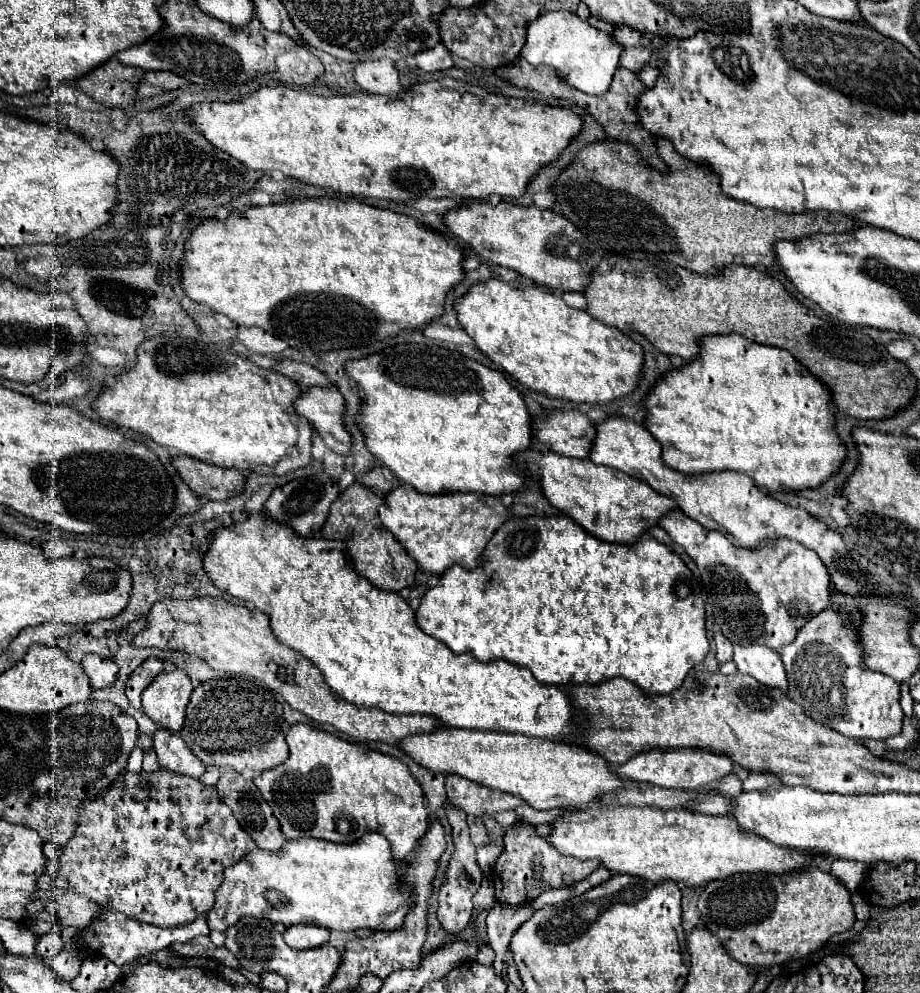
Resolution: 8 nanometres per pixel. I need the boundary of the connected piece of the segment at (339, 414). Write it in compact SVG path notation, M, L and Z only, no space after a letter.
M308 387L302 391L300 399L294 403L296 407L296 413L310 419L314 423L314 429L316 433L312 438L312 458L320 460L324 456L324 451L330 449L338 455L350 455L352 451L352 437L350 433L346 431L344 423L342 423L342 417L344 417L344 411L346 411L346 401L344 397L340 395L338 389L326 389L326 387Z

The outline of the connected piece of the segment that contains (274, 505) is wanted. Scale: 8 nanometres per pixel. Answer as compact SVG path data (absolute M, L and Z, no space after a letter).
M318 473L302 479L294 479L286 485L280 485L272 491L272 495L264 503L264 515L268 515L272 521L280 525L288 525L296 531L300 537L316 537L320 527L324 525L328 517L330 503L340 495L340 489L336 481L332 481L328 475Z

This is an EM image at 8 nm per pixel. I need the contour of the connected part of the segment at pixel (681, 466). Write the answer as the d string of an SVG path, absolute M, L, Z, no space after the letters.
M738 333L712 335L700 341L700 355L680 369L668 371L648 395L644 427L662 443L668 467L686 475L712 471L742 471L764 491L796 493L826 483L848 457L836 431L832 391L780 347L748 341Z

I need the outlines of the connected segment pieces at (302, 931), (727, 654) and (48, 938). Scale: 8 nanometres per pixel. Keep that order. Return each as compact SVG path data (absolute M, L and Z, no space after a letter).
M292 925L284 933L284 941L293 949L307 950L328 943L330 931L316 925Z
M714 633L714 643L716 643L716 659L730 661L732 659L732 643L720 633Z
M56 929L52 933L46 933L46 935L38 937L38 939L40 939L40 943L36 943L36 953L42 955L42 957L54 957L64 949L60 933Z

